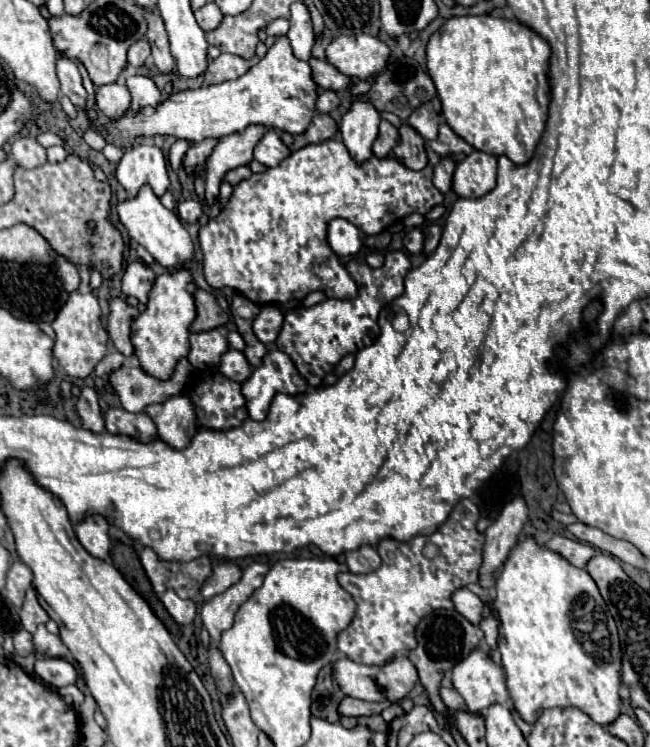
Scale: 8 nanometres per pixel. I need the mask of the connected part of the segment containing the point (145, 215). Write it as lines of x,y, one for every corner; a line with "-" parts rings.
143,184
141,190
137,192
137,196
121,200
117,204
117,214
119,214
121,224
127,228
129,236
135,242
139,242
141,246
145,246
161,266
175,268
193,258
193,242
189,238
189,232
183,228
183,224
175,216
175,212
167,210
161,204
161,200
155,196
155,192
151,190
149,184

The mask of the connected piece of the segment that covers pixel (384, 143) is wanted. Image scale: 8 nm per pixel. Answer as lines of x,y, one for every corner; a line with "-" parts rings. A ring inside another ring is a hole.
381,120
381,126
379,126
379,136
373,144
373,154
375,156
387,156
393,152
393,148
397,146
397,140
399,140
399,132
397,128
387,122
387,120

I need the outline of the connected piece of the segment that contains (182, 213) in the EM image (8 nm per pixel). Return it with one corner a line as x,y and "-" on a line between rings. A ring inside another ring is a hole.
183,200
177,206
177,214
183,224
195,224
203,216
203,204
199,200

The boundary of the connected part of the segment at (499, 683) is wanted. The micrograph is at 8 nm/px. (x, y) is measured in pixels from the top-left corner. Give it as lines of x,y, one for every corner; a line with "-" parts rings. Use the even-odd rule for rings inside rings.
477,646
453,668
453,686
473,712
483,712
495,702
509,702
505,670
491,658
489,648
483,646

